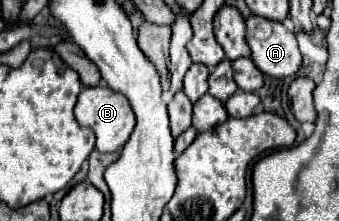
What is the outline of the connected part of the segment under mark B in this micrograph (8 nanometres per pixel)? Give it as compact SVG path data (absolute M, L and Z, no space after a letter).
M107 85L97 87L83 87L79 93L79 101L75 105L75 119L81 127L91 127L97 135L97 151L103 149L119 149L123 143L127 143L133 127L135 127L135 115L125 95L109 89Z

